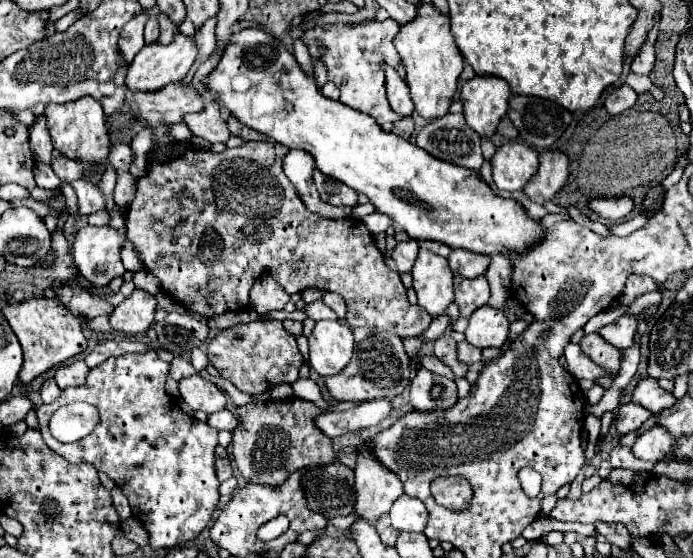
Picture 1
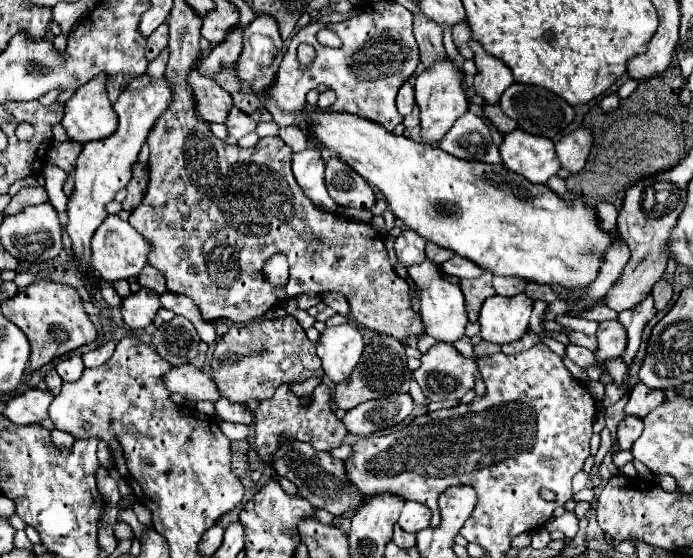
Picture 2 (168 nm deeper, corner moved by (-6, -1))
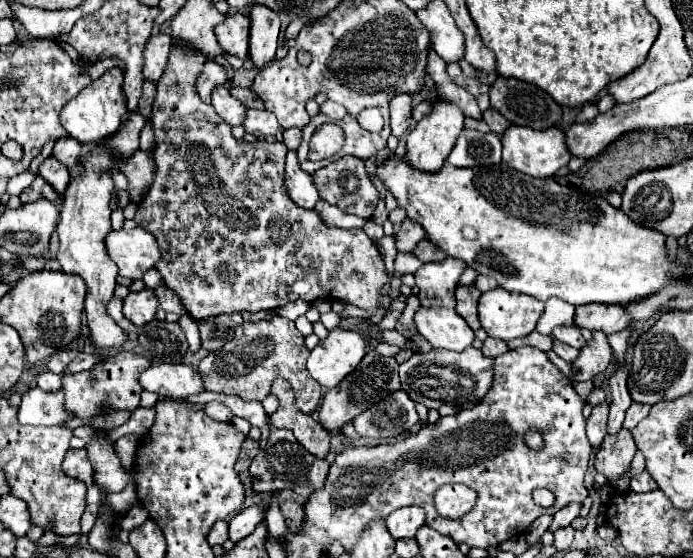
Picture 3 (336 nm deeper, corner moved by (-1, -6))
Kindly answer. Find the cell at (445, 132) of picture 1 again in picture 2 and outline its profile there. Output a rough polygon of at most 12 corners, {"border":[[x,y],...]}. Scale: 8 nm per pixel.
{"border":[[470,111],[436,145],[458,159],[500,163],[490,129]]}

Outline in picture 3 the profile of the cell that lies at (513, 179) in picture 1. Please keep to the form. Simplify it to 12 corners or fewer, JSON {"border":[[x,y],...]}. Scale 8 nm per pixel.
{"border":[[511,124],[503,162],[535,178],[553,176],[571,154],[561,128]]}

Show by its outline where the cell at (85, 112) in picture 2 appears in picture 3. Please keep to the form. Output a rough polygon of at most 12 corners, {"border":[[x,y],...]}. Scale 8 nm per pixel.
{"border":[[111,68],[61,110],[77,142],[117,134],[123,70]]}

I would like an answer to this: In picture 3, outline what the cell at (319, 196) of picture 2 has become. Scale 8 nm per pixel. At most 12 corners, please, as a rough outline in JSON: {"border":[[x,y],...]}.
{"border":[[287,152],[289,198],[311,210],[319,200],[313,178],[299,168],[297,152]]}

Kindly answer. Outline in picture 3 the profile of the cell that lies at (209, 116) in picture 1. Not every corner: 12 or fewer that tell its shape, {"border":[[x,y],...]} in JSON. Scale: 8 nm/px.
{"border":[[247,110],[243,126],[255,136],[275,136],[277,118],[271,110]]}

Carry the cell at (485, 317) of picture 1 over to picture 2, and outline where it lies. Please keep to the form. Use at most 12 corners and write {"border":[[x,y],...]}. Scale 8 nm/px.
{"border":[[494,295],[480,311],[480,337],[518,341],[532,299]]}

